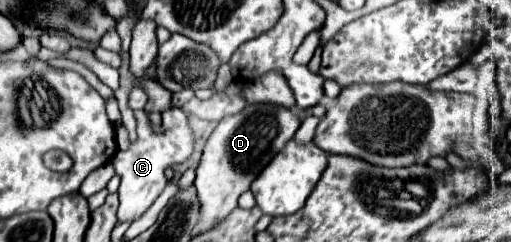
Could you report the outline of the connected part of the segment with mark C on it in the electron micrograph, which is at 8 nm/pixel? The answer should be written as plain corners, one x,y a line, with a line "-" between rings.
170,108
162,112
164,132
154,132
146,124
146,112
136,112
138,120
138,138
130,144
126,152
118,152
112,160
116,174
122,178
118,194
120,194
120,208
118,208
118,220
136,220
140,214
146,212
146,208
160,196
164,190
164,170
170,166
178,166
186,162
194,152
194,132
190,126
188,116
180,108

